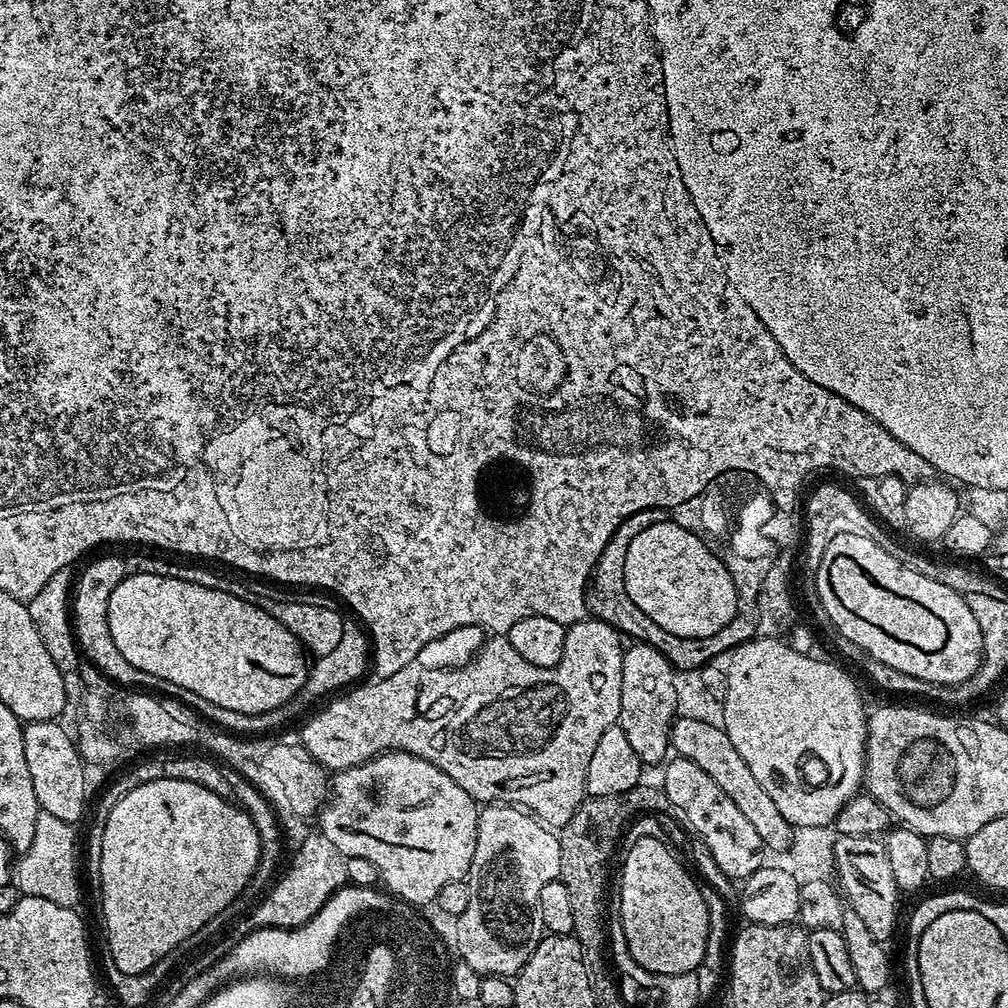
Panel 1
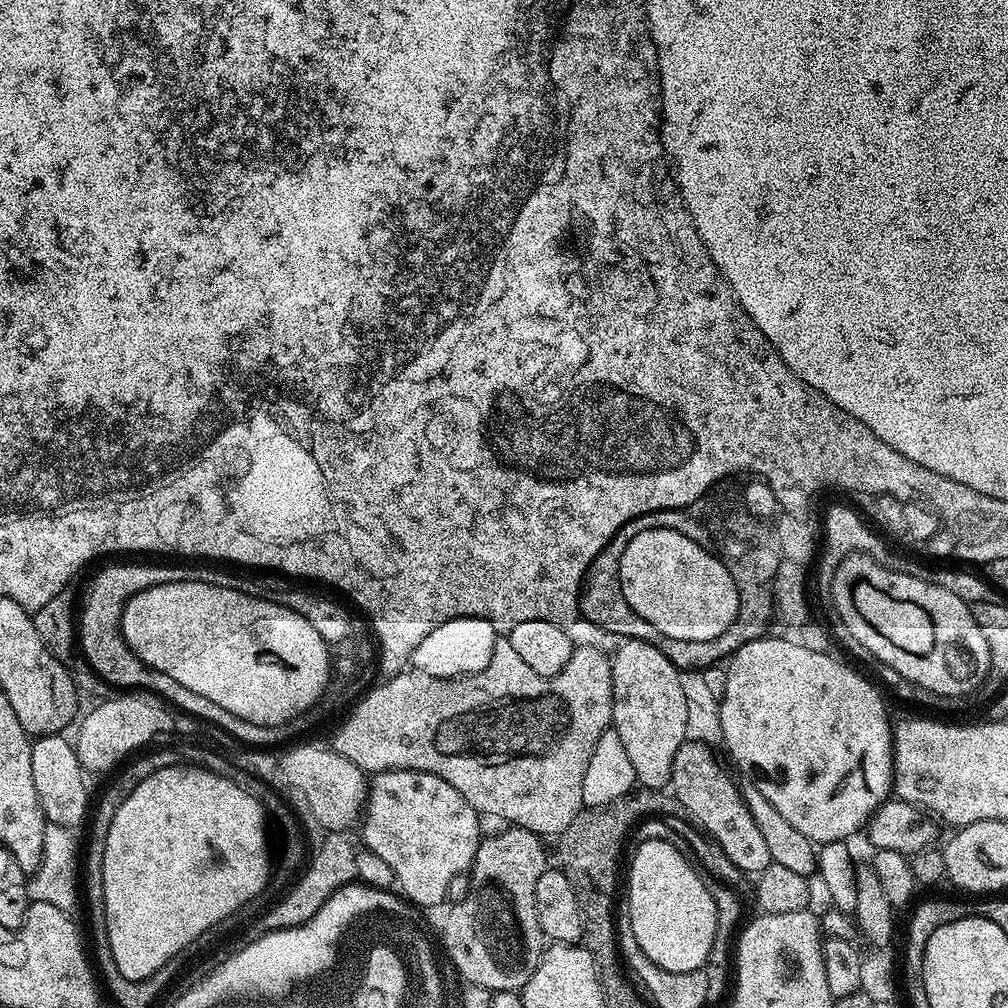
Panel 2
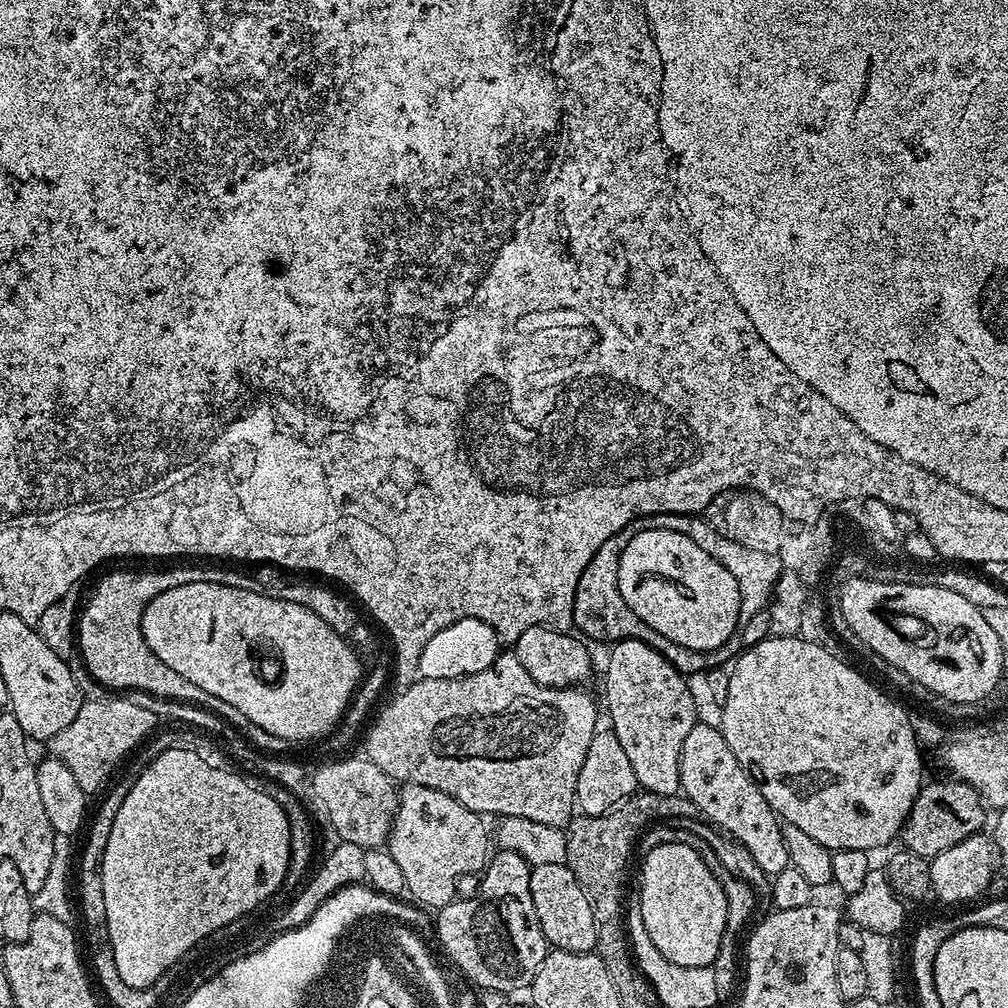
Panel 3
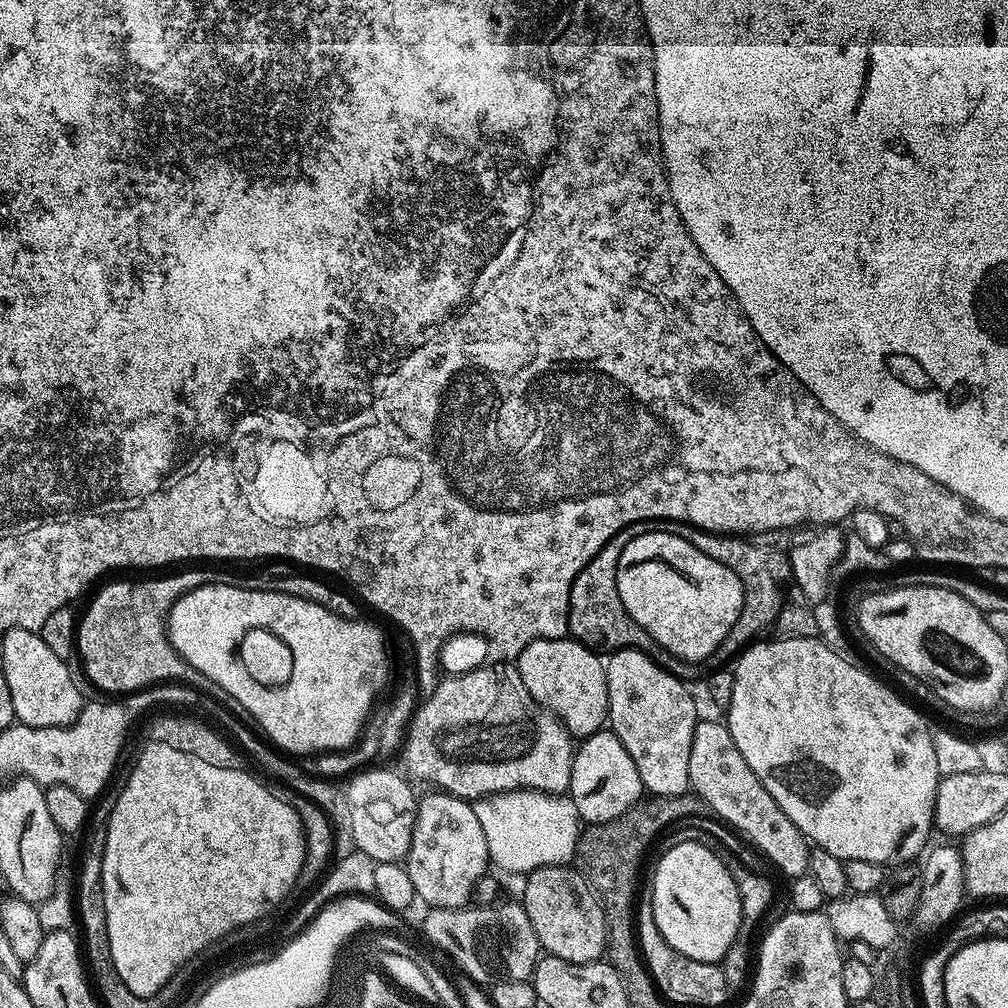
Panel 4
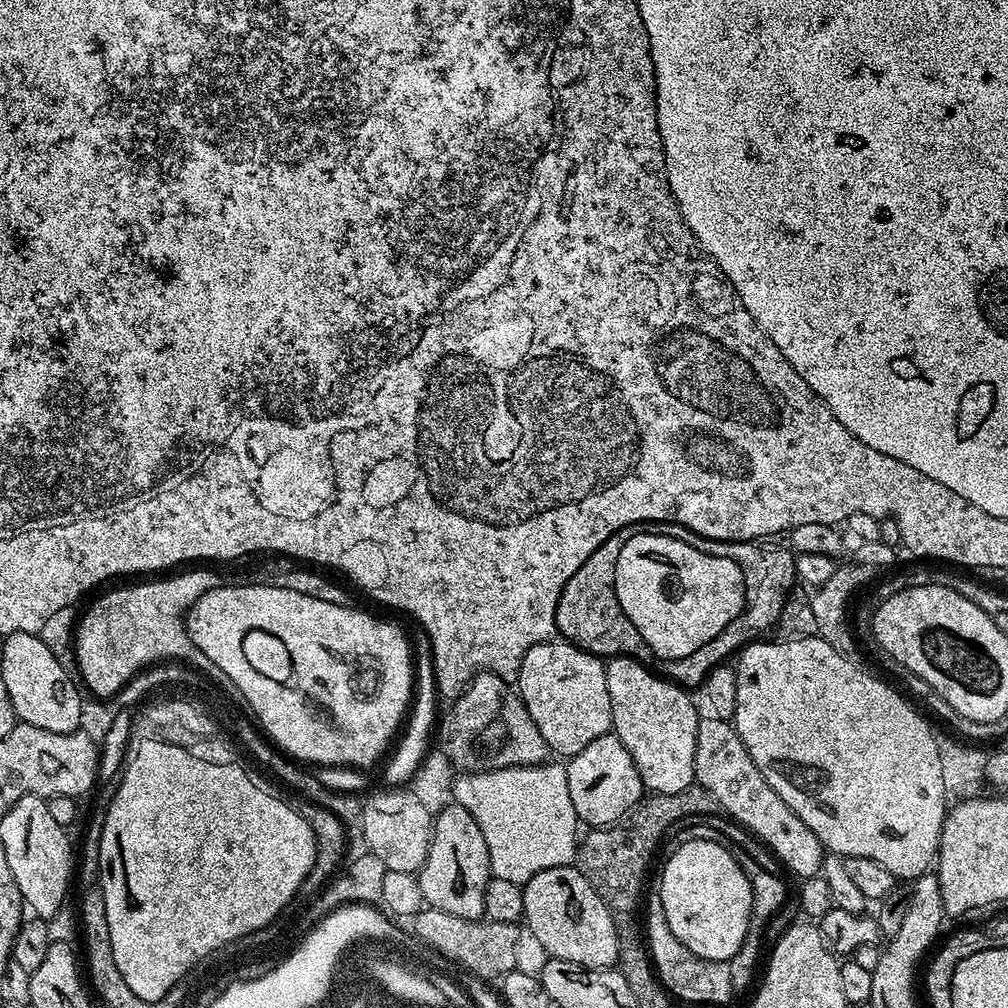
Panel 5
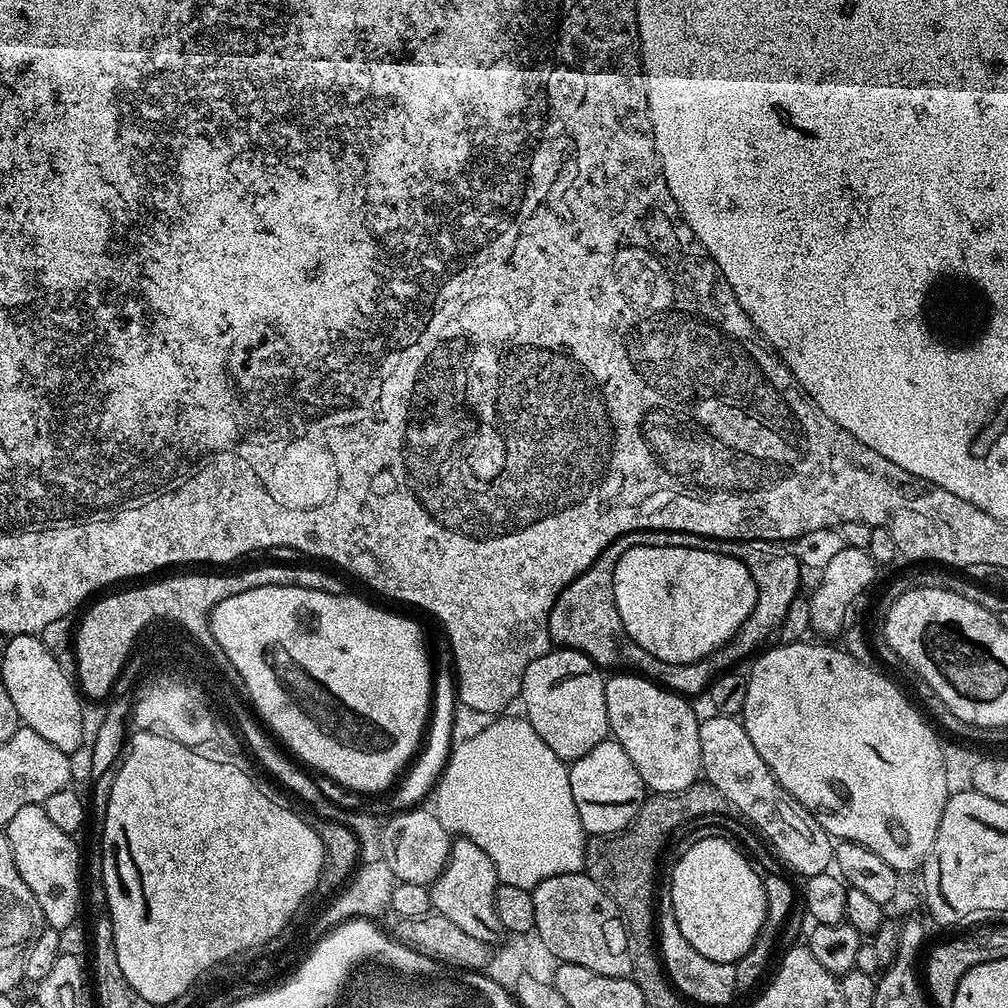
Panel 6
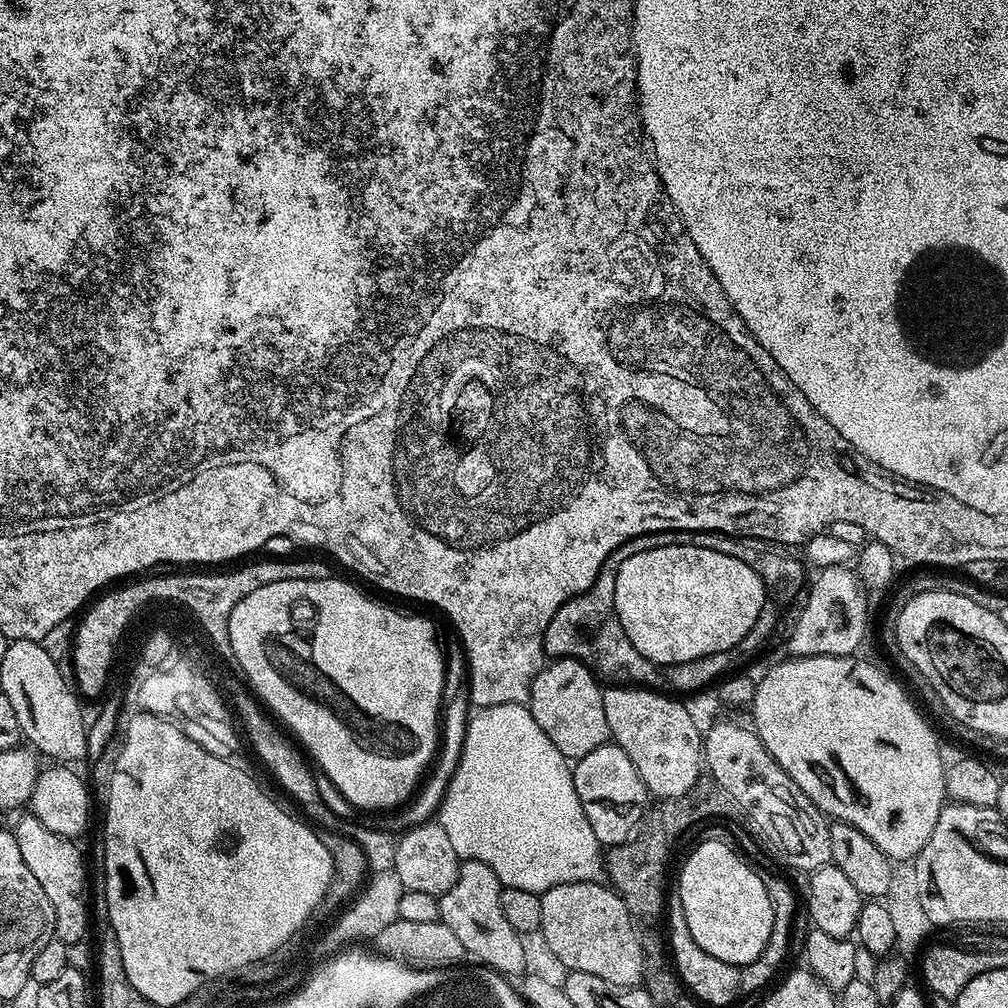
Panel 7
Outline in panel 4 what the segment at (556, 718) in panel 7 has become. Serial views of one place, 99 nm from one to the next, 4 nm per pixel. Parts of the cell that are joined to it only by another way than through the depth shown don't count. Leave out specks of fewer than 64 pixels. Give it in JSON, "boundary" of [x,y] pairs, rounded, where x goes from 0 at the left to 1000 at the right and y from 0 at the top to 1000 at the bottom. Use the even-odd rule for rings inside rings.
{"boundary":[[[542,633],[526,637],[510,655],[518,681],[526,685],[530,696],[552,707],[571,732],[588,730],[600,721],[603,713],[600,656],[590,650],[586,642],[571,634]]]}

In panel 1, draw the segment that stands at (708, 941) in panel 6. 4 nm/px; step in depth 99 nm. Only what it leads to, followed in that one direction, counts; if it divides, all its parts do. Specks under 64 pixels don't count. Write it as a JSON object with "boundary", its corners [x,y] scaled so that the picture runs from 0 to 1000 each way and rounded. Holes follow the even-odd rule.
{"boundary":[[[637,831],[618,846],[619,866],[615,869],[613,908],[617,911],[621,938],[625,938],[625,946],[629,954],[633,954],[633,958],[653,966],[676,968],[689,963],[697,954],[698,944],[701,942],[702,905],[691,874],[687,873],[686,867],[671,854],[670,847],[662,839],[658,833]]]}

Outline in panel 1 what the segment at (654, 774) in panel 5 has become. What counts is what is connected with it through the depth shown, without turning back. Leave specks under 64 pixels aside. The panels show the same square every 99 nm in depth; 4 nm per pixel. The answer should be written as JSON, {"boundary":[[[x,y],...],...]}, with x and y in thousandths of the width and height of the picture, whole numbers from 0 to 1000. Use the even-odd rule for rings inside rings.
{"boundary":[[[624,638],[617,653],[617,700],[613,717],[629,748],[633,748],[636,759],[654,759],[664,749],[672,700],[671,667],[667,659],[649,641]]]}

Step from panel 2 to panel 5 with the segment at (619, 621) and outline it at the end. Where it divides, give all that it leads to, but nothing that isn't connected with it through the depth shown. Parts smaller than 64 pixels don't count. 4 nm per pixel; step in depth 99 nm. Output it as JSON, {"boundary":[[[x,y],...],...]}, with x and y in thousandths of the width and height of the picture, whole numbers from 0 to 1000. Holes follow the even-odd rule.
{"boundary":[[[651,517],[627,519],[625,522],[619,522],[617,526],[607,528],[605,534],[597,542],[593,542],[589,550],[573,563],[569,572],[559,582],[554,603],[551,605],[551,617],[553,628],[561,636],[566,638],[570,634],[583,635],[584,643],[595,643],[594,651],[603,653],[603,607],[595,607],[595,611],[575,611],[575,599],[615,599],[611,587],[613,553],[617,543],[621,542],[626,534],[641,529],[641,524],[655,524],[655,519]]]}

